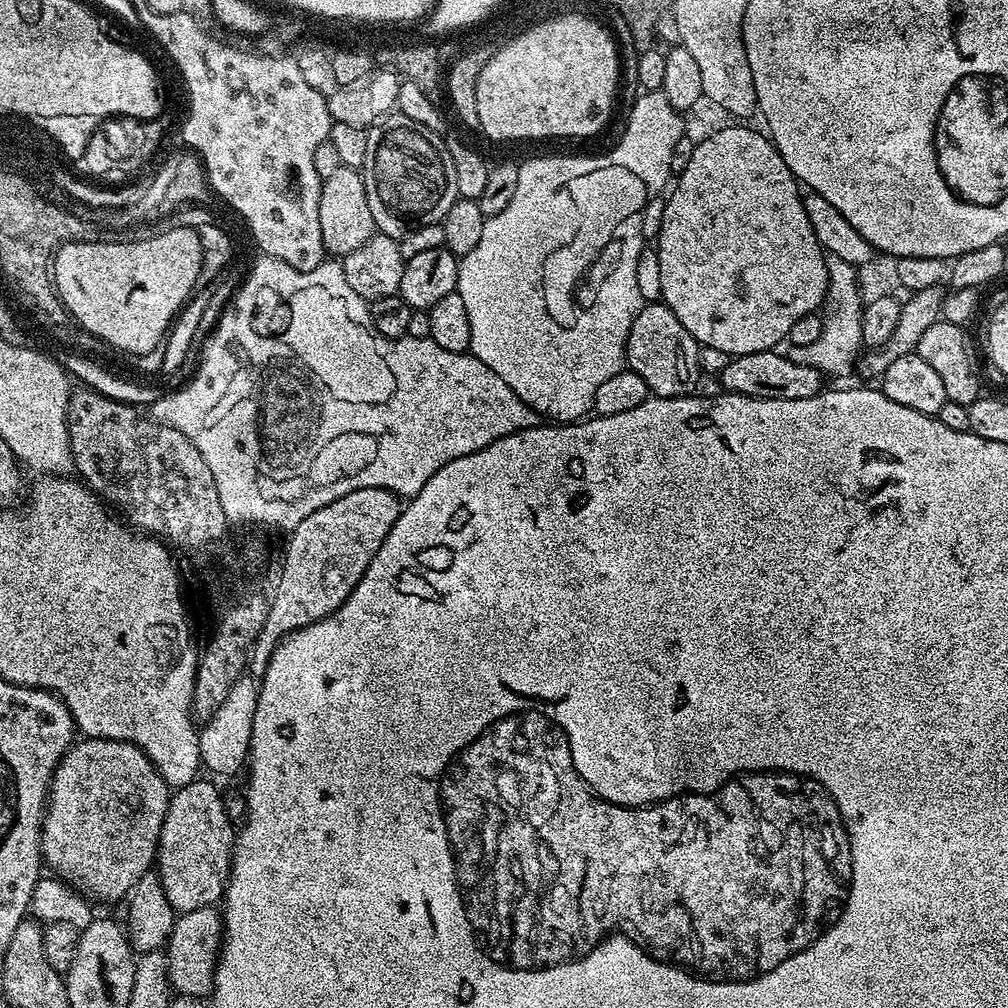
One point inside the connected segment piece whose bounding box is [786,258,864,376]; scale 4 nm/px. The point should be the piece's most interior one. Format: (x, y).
(836, 352)

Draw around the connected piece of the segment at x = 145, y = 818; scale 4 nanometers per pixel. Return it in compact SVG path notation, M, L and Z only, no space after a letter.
M77 739L60 759L48 786L44 819L40 825L43 863L47 867L49 864L59 879L67 880L93 901L123 901L139 879L153 867L169 795L168 783L136 744L121 740Z

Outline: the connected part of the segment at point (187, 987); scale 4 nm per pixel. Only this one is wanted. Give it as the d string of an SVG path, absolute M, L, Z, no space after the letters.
M215 907L190 910L175 917L166 943L166 971L169 985L179 995L204 998L211 993L223 935L224 922Z

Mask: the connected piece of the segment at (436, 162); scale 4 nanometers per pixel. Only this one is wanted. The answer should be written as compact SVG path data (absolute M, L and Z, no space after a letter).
M399 110L393 111L367 129L366 162L362 169L366 202L370 202L370 214L377 229L385 236L399 238L407 232L427 224L439 224L446 210L458 198L458 181L454 175L454 158L450 158L448 141L441 133L406 118Z

